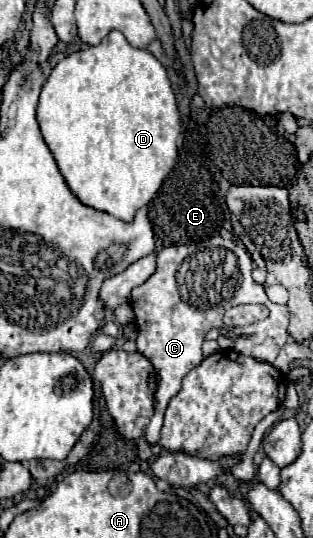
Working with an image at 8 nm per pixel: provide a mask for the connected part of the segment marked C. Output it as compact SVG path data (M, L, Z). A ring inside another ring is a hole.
M220 235L200 241L200 245L170 245L158 253L156 273L132 289L132 309L138 325L138 351L154 365L158 375L158 389L154 399L154 417L150 419L144 439L150 445L158 443L164 411L168 401L178 395L184 375L200 365L200 347L212 327L222 329L222 315L226 309L240 303L262 303L270 309L264 321L262 335L250 335L250 357L274 363L278 351L288 341L288 307L272 303L264 287L252 279L252 257L246 247L228 241ZM190 307L190 309L188 309Z

